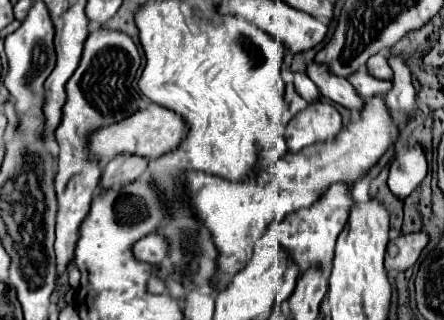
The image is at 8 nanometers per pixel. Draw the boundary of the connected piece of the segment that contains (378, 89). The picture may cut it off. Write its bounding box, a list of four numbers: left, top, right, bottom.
[349,68,391,98]

